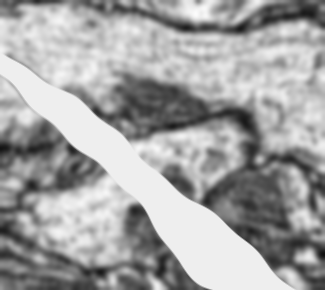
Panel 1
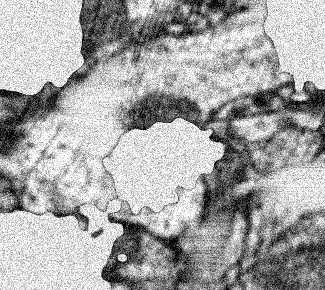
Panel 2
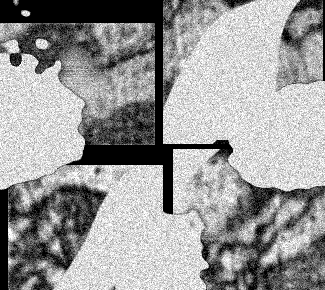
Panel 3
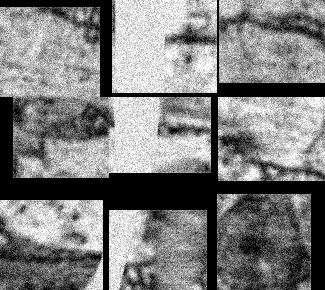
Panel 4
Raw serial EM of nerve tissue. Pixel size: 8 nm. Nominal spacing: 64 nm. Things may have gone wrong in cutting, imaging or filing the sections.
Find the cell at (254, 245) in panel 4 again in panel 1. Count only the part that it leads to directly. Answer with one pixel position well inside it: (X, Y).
(258, 215)

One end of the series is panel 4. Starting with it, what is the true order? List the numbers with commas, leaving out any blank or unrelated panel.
4, 1, 3, 2

